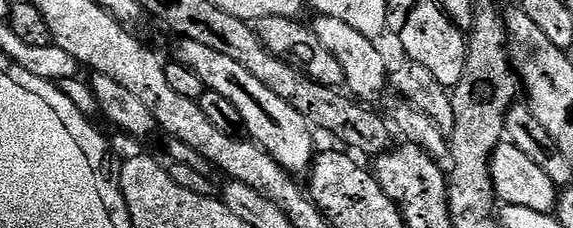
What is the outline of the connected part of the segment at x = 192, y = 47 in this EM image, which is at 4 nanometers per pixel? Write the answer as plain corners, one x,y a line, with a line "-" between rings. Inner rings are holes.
180,38
177,41
175,61
180,62
186,68
193,70
200,77
205,87
214,92
226,96
226,100
232,101
242,112
242,120
248,129
247,137
263,148
278,164
289,174
300,176
307,171
314,161
314,149
312,150
313,127
309,126
301,114
294,112
282,96
270,92
258,76
246,72
238,60
230,60
230,56
222,56
222,52
214,52
214,48
206,48
206,44
198,44
189,38

